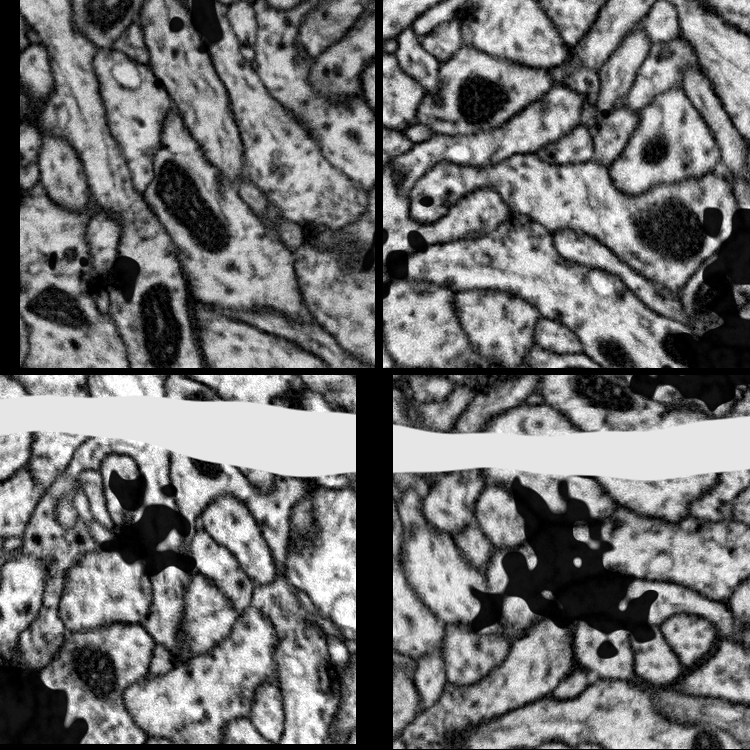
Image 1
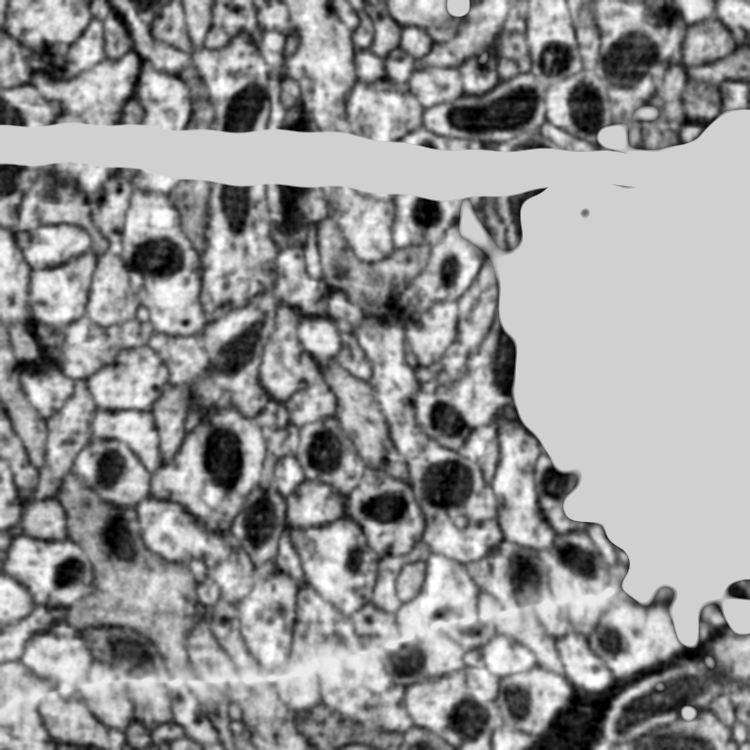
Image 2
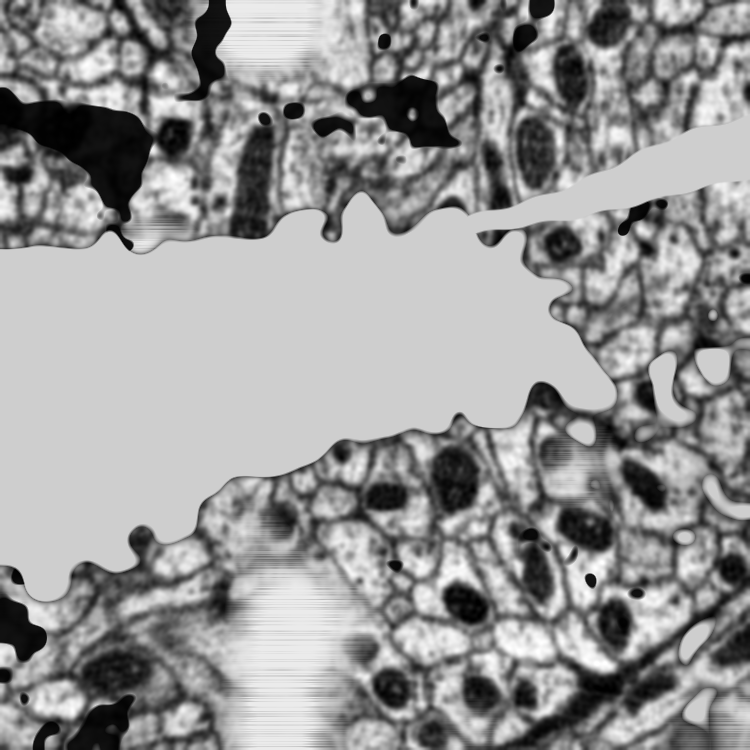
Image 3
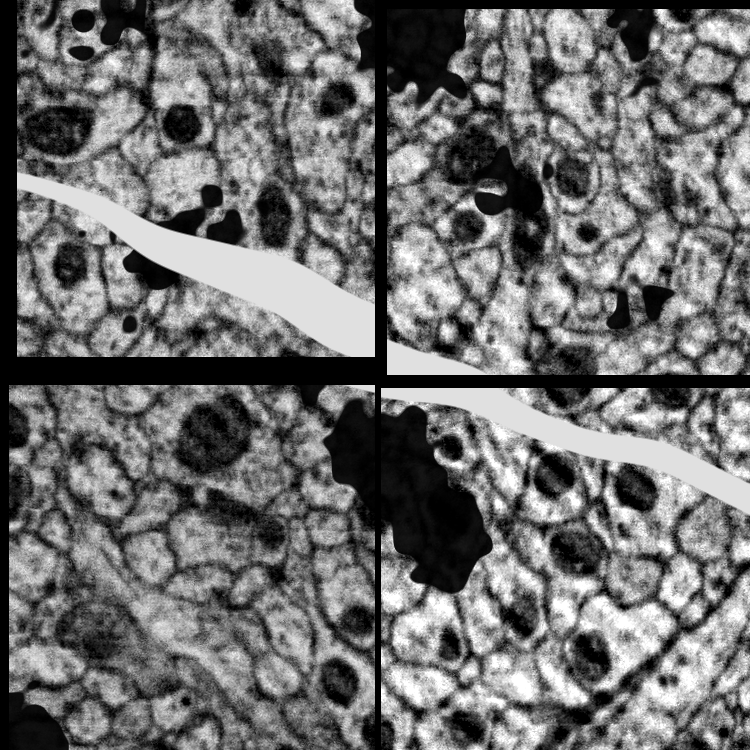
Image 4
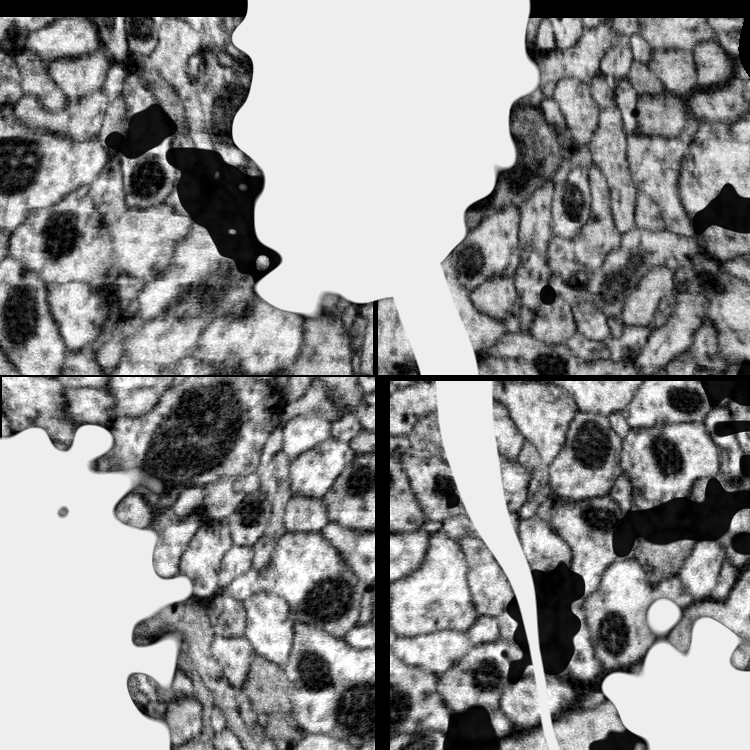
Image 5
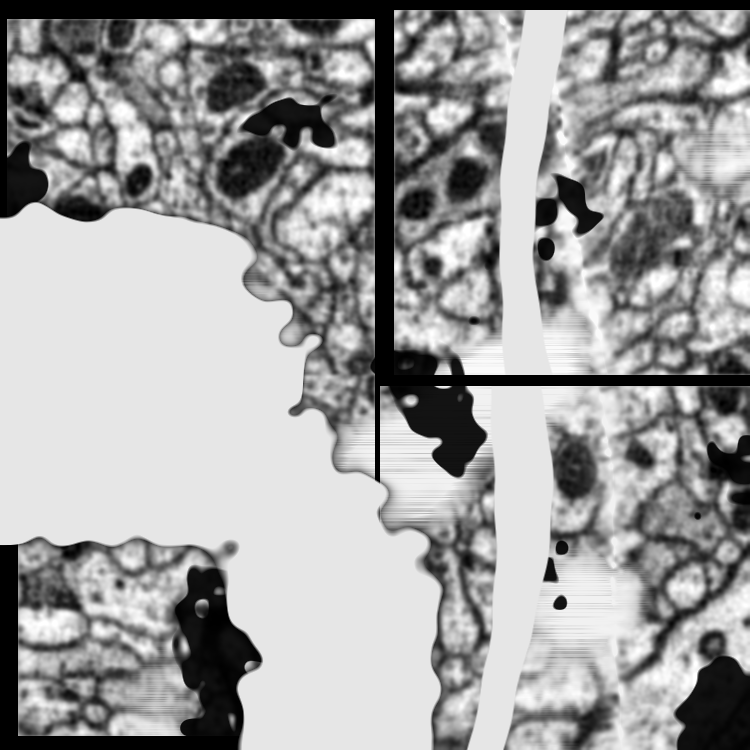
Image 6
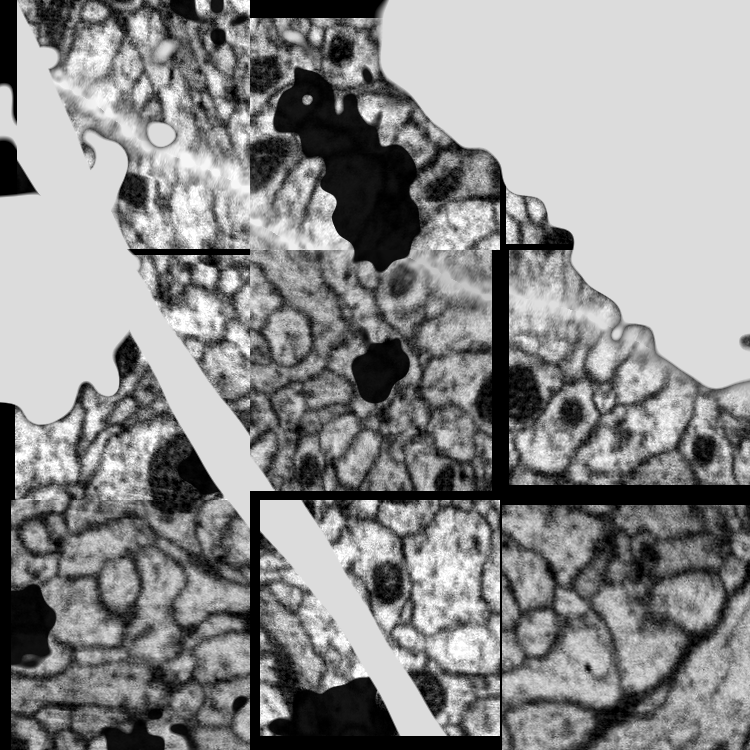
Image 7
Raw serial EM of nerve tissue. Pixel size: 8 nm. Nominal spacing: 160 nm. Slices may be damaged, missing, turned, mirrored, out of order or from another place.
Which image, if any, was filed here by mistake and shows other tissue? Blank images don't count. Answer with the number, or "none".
1

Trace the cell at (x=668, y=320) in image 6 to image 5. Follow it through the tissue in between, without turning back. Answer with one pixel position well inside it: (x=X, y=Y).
(x=703, y=352)

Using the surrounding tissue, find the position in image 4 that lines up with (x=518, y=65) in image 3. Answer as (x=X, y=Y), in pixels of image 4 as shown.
(x=546, y=100)

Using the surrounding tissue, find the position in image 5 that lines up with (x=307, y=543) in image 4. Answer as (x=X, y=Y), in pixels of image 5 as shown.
(x=283, y=525)

